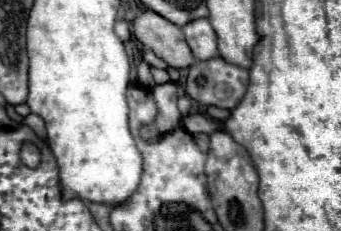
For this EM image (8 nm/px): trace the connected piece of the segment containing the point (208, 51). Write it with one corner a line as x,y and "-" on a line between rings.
199,18
185,24
183,34
195,60
209,60
217,56
217,34
207,18

